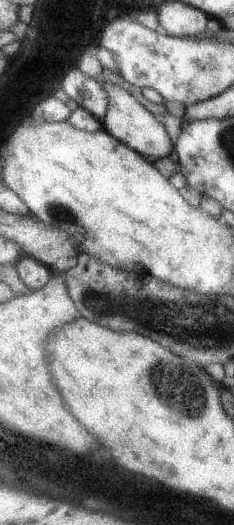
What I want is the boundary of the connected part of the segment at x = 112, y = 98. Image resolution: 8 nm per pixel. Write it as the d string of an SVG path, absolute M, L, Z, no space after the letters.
M99 75L97 81L108 95L107 111L101 119L104 123L104 129L151 162L155 162L161 157L169 157L173 151L173 146L171 135L165 129L165 125L158 121L158 118L151 111L147 110L128 90L120 87L119 84L107 83L107 81L102 80L102 75Z

